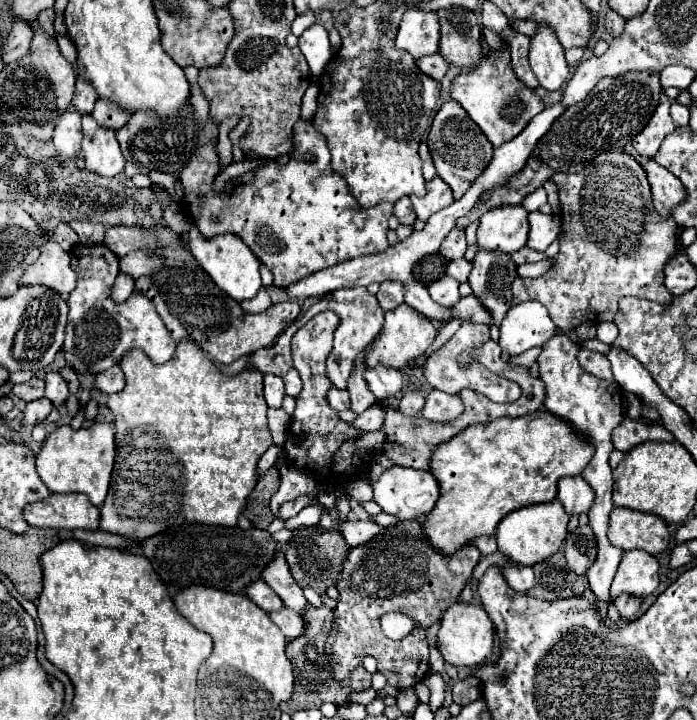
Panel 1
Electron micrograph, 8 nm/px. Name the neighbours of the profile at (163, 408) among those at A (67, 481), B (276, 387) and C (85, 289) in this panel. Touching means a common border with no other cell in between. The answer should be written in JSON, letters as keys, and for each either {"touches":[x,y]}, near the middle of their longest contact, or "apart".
{"A":{"touches":[113,464]},"B":{"touches":[262,392]},"C":{"touches":[148,356]}}

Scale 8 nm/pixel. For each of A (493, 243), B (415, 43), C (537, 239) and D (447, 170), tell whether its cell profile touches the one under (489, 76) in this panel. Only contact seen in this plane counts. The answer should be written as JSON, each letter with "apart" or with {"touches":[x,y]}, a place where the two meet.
{"A":"apart","B":"apart","C":"apart","D":{"touches":[473,121]}}

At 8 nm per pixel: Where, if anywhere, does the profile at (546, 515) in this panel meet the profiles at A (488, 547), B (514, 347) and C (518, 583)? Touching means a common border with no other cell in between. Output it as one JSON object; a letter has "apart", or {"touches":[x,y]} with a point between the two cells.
{"A":{"touches":[495,542]},"B":"apart","C":{"touches":[521,563]}}

